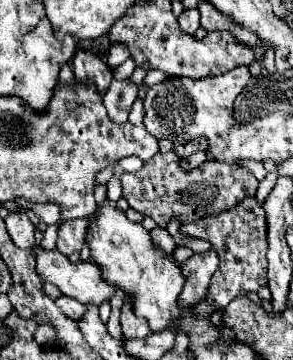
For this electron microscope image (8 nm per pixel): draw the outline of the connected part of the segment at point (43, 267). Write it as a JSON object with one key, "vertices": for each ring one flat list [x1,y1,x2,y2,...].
{"vertices":[[35,246,35,252,37,274,45,282,55,284,65,296,75,298,83,304,99,306,101,302,109,302,109,298,115,294,115,288,101,278,99,268,93,262,71,264,61,252,47,252,39,246]]}

